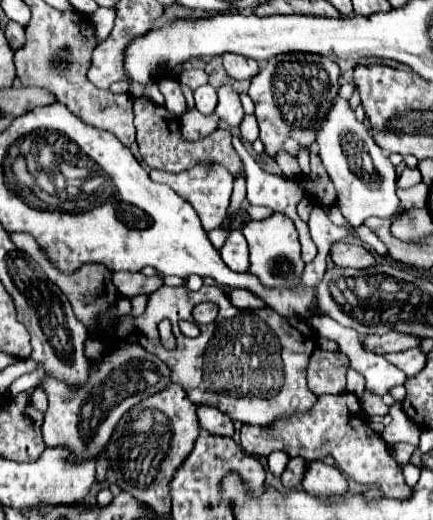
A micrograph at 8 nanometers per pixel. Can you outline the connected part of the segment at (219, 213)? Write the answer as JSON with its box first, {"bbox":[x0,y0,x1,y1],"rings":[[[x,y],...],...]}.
{"bbox":[149,166,233,230],"rings":[[[195,166],[195,168],[191,168],[187,172],[181,172],[181,174],[171,174],[171,172],[165,172],[165,170],[151,170],[149,176],[151,176],[153,182],[167,184],[179,196],[189,200],[191,206],[197,210],[205,230],[215,230],[215,228],[219,228],[223,224],[225,212],[227,212],[227,206],[229,206],[229,198],[231,198],[231,190],[233,190],[233,176],[227,170]]]}

